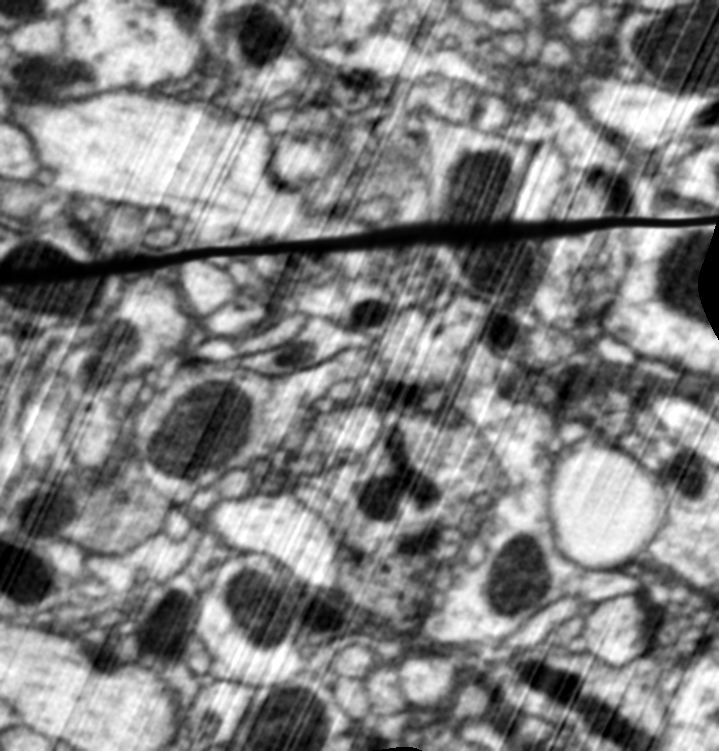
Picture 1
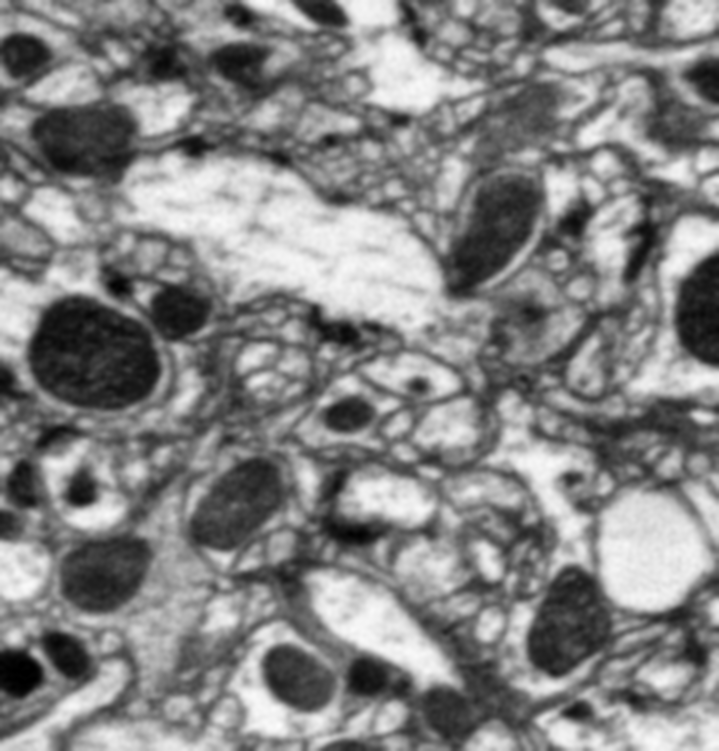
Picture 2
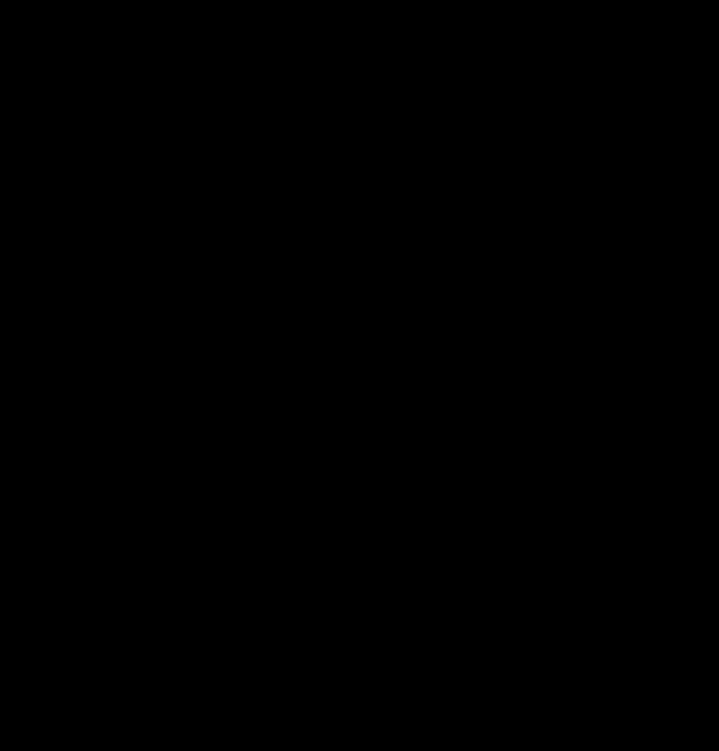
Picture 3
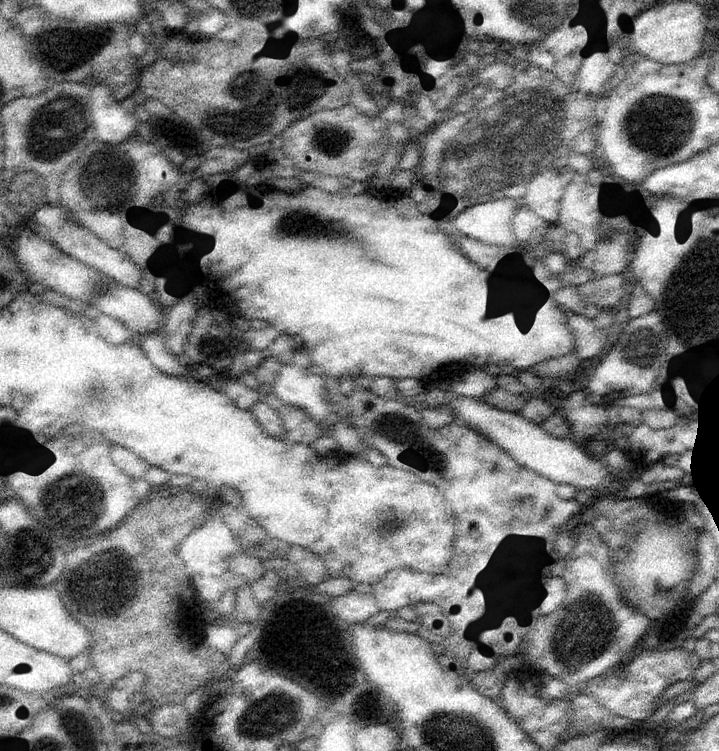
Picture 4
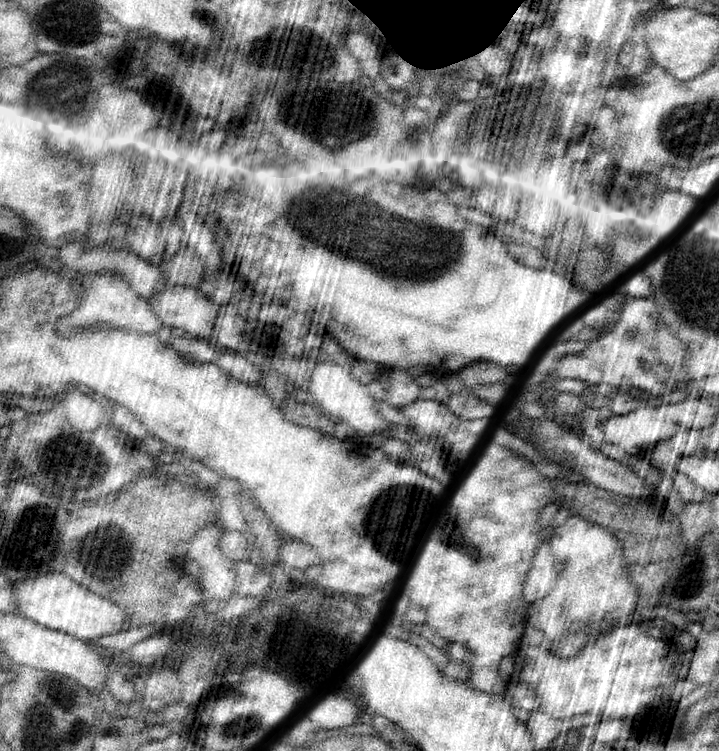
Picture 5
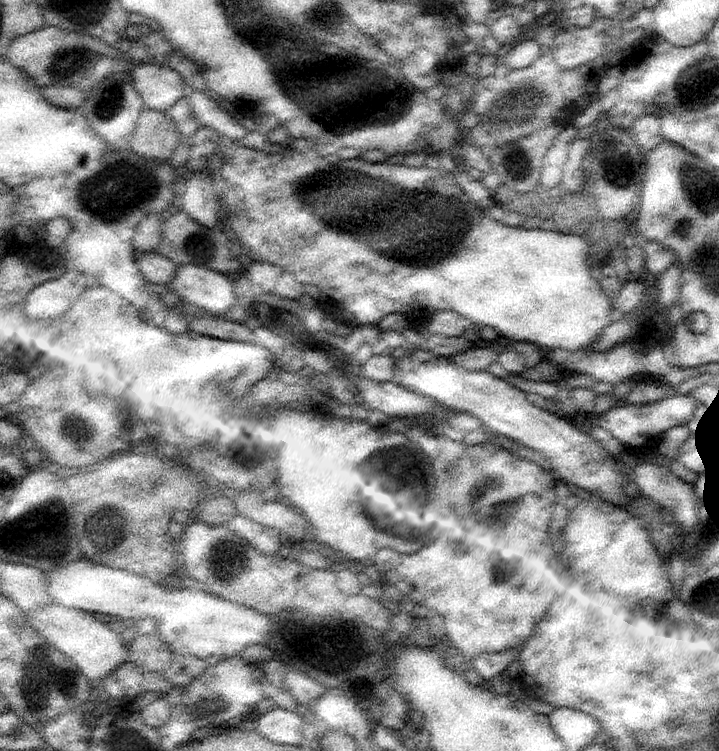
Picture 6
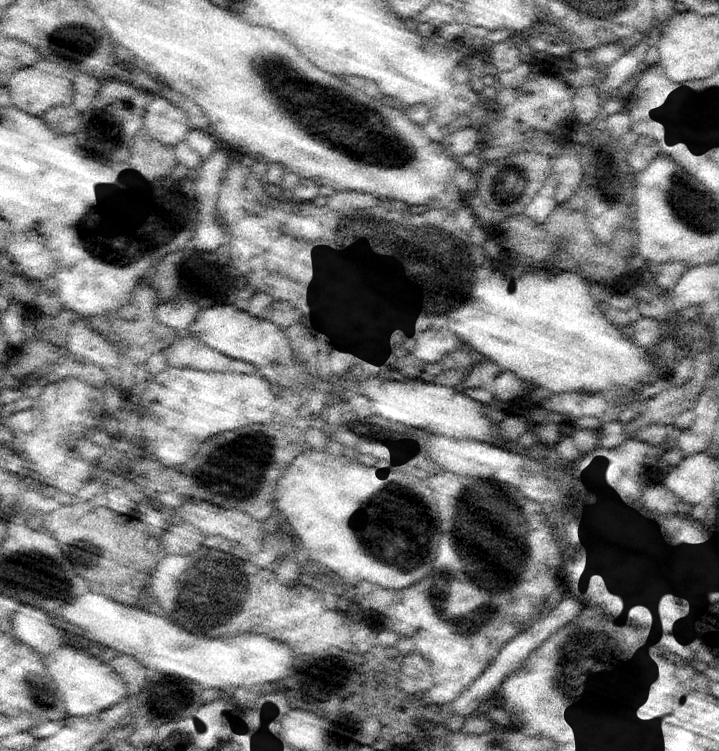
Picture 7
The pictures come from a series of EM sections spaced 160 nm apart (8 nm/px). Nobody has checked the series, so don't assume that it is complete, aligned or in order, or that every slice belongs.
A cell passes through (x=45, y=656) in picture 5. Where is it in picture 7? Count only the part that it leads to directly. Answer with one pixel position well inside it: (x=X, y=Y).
(x=89, y=685)

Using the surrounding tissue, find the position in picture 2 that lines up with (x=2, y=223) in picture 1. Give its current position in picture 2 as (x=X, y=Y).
(x=35, y=270)

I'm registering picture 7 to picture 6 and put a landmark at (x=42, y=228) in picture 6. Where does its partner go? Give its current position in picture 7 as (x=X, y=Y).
(x=45, y=262)

